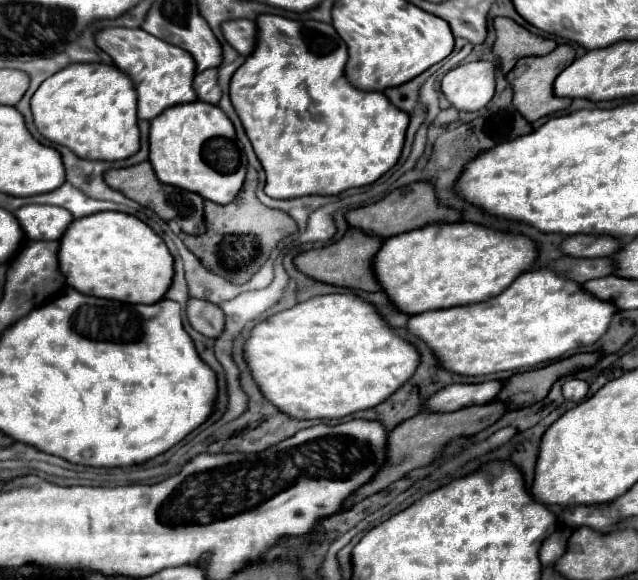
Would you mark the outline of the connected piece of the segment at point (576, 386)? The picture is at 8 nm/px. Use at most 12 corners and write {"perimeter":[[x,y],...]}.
{"perimeter":[[568,379],[562,395],[576,403],[586,397],[588,383],[582,379]]}

